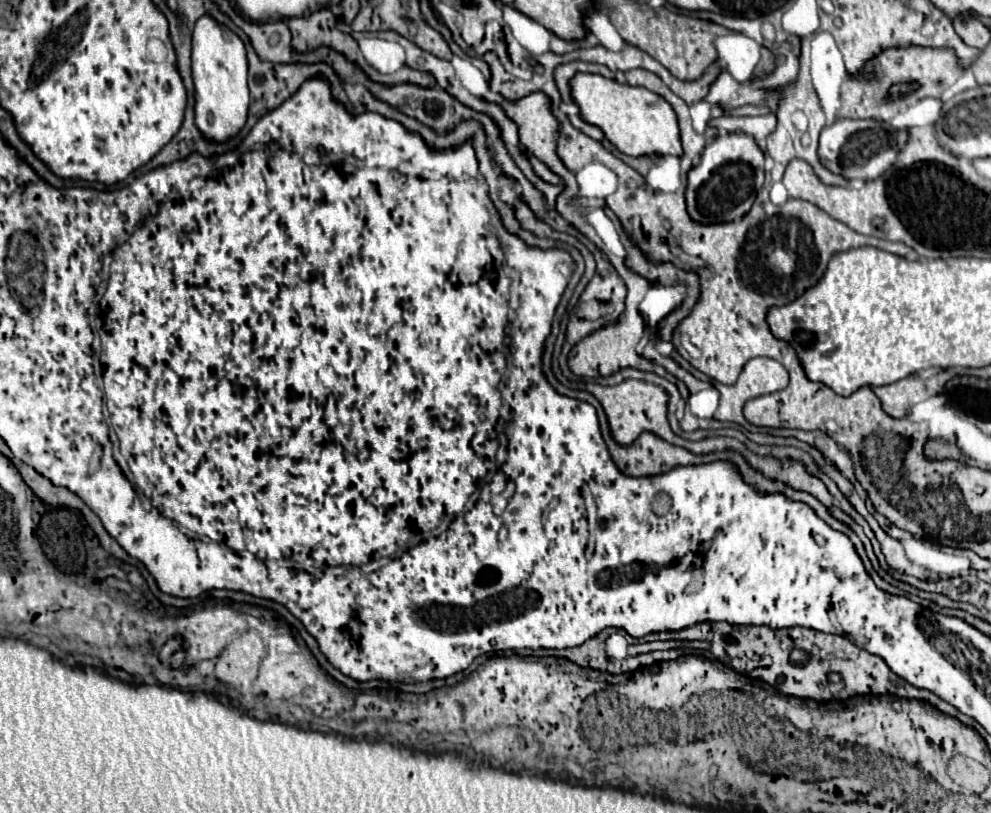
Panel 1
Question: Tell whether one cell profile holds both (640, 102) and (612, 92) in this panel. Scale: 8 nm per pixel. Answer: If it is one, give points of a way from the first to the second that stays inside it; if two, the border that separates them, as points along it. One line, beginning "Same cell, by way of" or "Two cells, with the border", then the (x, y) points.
Same cell, by way of (632, 102)

